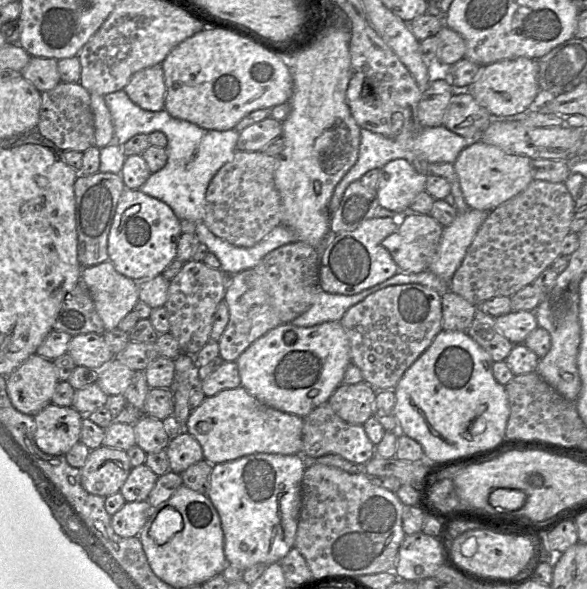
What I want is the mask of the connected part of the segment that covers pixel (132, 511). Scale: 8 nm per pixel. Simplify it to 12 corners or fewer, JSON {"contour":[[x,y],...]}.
{"contour":[[125,502],[111,525],[122,537],[139,536],[154,507]]}

